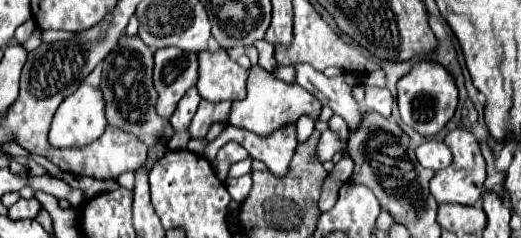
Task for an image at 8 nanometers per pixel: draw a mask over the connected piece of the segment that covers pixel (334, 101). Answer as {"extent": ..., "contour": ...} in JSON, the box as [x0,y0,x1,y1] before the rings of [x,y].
{"extent":[296,63,362,129],"contour":[[[296,63],[296,83],[302,85],[306,91],[310,91],[322,105],[330,105],[330,109],[340,115],[350,129],[354,129],[360,123],[362,109],[354,101],[350,87],[344,83],[342,77],[328,79],[308,63]]]}

